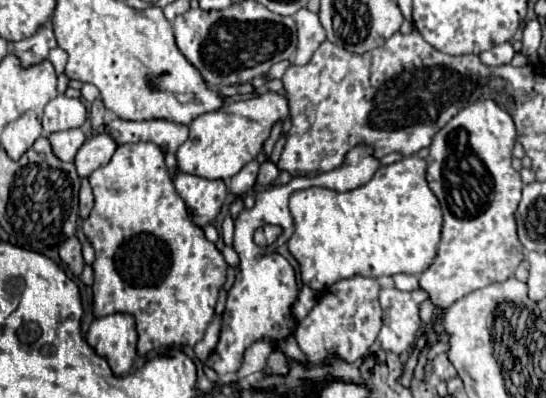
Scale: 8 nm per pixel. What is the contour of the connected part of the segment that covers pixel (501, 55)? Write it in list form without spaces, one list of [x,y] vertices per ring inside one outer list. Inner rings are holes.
[[[505,42],[505,44],[499,44],[491,50],[487,50],[487,52],[481,52],[479,58],[487,66],[501,66],[501,64],[509,64],[513,60],[513,54],[515,54],[513,46],[509,42]]]

